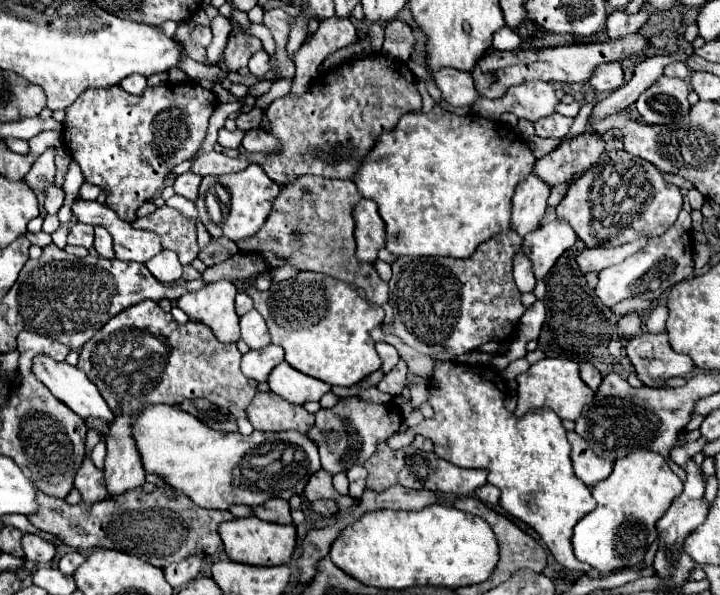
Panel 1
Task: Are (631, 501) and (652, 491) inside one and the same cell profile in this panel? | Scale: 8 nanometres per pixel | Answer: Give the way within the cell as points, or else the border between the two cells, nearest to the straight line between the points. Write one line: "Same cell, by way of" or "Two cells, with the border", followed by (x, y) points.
Same cell, by way of (639, 488), (651, 490)

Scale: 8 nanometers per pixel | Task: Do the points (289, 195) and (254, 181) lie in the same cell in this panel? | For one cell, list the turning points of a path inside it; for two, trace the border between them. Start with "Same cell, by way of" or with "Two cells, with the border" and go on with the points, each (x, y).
Two cells, with the border (236, 241), (256, 235), (256, 232), (260, 230), (266, 218), (270, 215), (272, 202), (278, 197), (281, 187)

